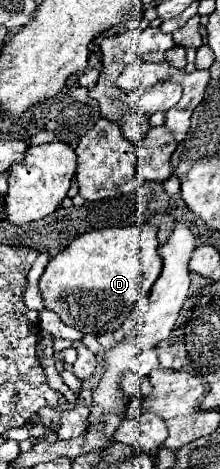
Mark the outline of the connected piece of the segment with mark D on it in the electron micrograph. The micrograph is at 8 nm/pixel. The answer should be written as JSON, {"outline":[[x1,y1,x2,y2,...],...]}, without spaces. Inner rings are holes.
{"outline":[[144,223,132,227,108,227,80,235,60,255,50,259,44,275,40,277,40,291,46,301,46,309,54,311,66,325,80,329,82,333,90,333,90,335,114,333,116,329,122,327,122,319,128,317,132,307,138,303,140,295,148,295,148,291,152,289,154,281,160,275,162,259,158,257,156,247,158,247,156,227]]}

